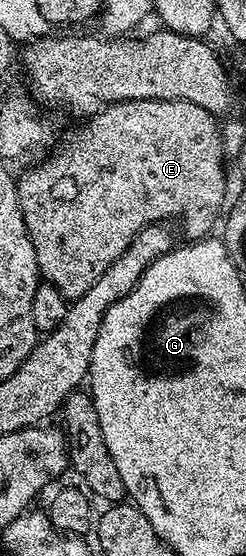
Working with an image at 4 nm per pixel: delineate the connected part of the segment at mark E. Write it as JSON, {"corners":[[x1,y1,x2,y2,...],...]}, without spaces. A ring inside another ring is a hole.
{"corners":[[120,100,84,120,87,121,64,142,63,148,56,147,43,158,48,160,17,176,19,205,35,247,39,275,46,283,57,286,69,302,81,298,125,254,129,242,145,226,183,216,188,241,210,237,219,207,227,196,223,133,220,121,215,121,218,119,209,110,184,100]]}

